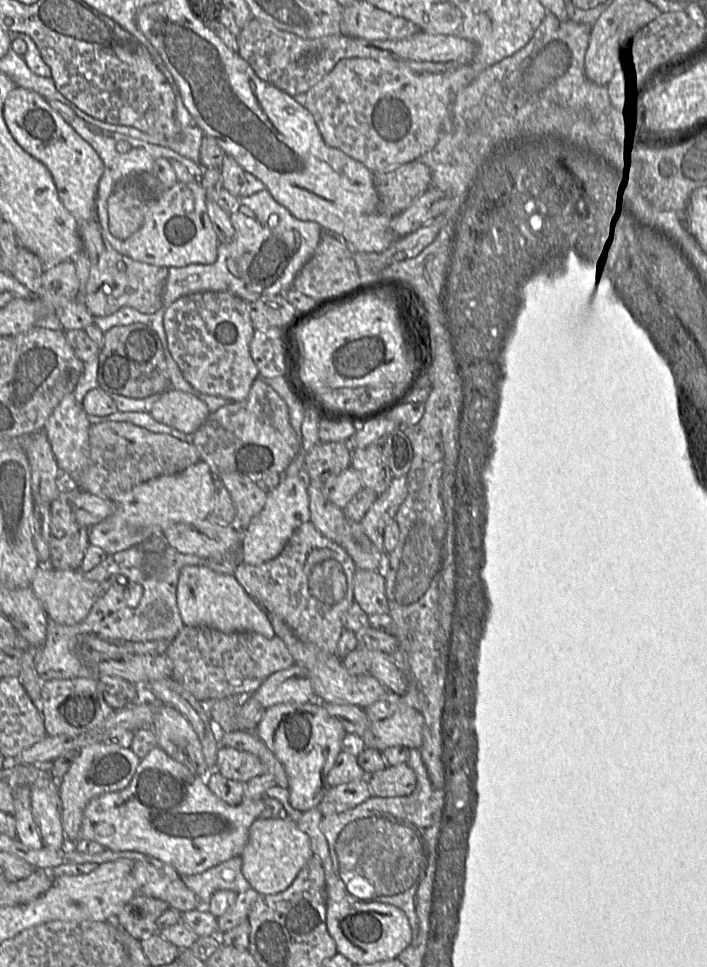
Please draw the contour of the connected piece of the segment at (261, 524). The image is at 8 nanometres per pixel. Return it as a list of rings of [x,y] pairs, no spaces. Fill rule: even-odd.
[[[305,471],[297,475],[282,474],[279,485],[267,491],[263,509],[242,530],[240,563],[258,565],[276,558],[294,531],[310,520],[308,484]]]

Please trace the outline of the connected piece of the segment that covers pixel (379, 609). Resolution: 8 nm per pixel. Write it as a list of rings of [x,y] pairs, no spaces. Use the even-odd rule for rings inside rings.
[[[357,570],[354,601],[367,615],[389,614],[385,577],[378,570]]]

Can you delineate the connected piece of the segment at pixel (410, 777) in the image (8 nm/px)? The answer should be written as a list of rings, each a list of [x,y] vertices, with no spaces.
[[[408,765],[388,767],[367,779],[372,798],[408,797],[417,786],[416,775]]]

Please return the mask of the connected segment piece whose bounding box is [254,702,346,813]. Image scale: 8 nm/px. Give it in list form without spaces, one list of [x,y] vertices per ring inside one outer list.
[[[320,702],[278,704],[266,709],[254,733],[282,763],[289,781],[291,806],[302,813],[318,807],[331,789],[327,778],[342,752],[346,734],[343,726],[328,715]]]

